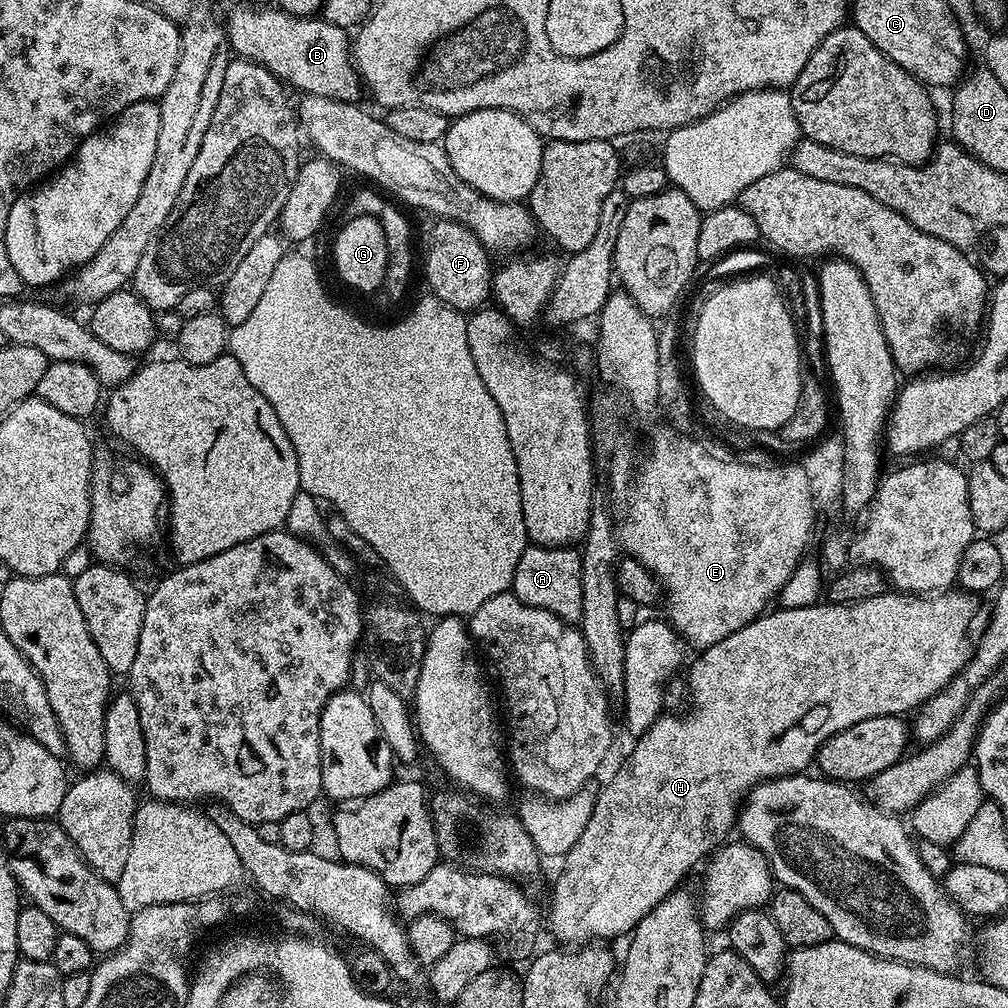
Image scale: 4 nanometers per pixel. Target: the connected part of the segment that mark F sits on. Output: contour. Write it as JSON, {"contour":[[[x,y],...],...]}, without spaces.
{"contour":[[[437,219],[428,239],[428,253],[424,256],[424,276],[428,279],[431,295],[438,297],[444,304],[457,310],[475,310],[485,303],[484,299],[492,296],[492,278],[494,264],[491,264],[490,253],[480,245],[480,240],[465,224],[459,220]]]}

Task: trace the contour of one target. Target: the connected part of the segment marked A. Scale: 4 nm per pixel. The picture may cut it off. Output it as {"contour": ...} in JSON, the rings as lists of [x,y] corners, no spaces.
{"contour":[[[529,546],[514,570],[513,596],[535,608],[550,610],[558,618],[578,622],[582,618],[582,566],[580,552],[572,546]]]}

